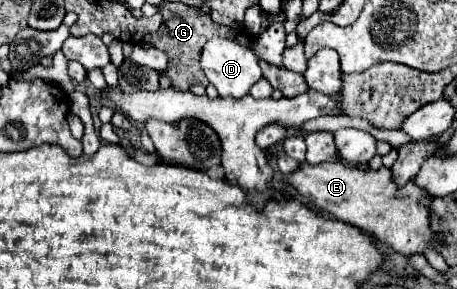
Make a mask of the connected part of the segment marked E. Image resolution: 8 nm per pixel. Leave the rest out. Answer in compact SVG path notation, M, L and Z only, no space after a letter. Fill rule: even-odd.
M339 161L319 165L301 163L297 171L283 175L283 181L287 181L299 195L307 197L319 211L369 233L377 243L387 245L395 253L411 255L423 253L423 249L433 249L433 233L429 231L427 215L431 195L411 181L405 187L397 189L387 167L381 167L377 171L361 171Z

